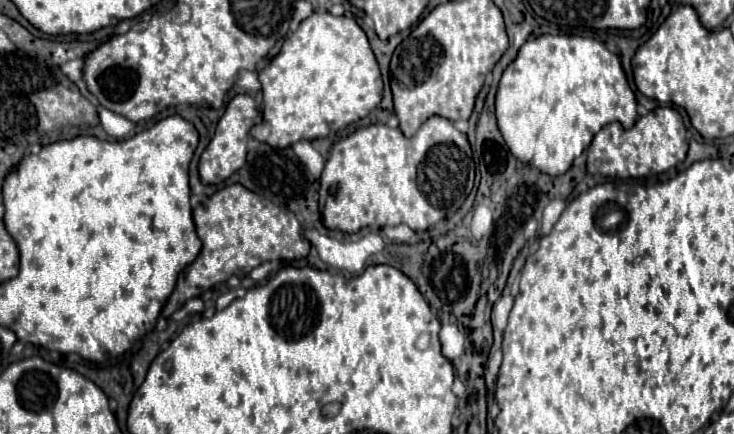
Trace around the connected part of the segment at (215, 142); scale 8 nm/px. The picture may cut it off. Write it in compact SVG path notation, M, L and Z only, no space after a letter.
M240 93L240 95L234 95L230 99L230 103L228 103L228 107L226 107L226 111L222 115L222 119L216 125L216 131L214 131L212 141L208 143L208 147L200 155L198 173L200 173L202 183L214 183L214 185L218 185L218 183L226 181L232 173L236 173L244 165L244 161L246 161L248 131L256 123L256 117L258 117L256 101L250 95Z

